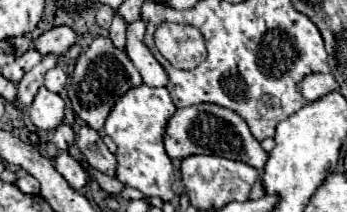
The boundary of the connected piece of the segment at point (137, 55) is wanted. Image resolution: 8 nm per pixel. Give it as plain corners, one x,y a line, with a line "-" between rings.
134,21
128,25
126,29
126,53
130,57
130,61
134,63
134,67
140,71
144,85
149,87
165,87
168,83
168,76
162,65
152,57
152,53
148,51
148,47
142,43
142,35
144,35
144,21

